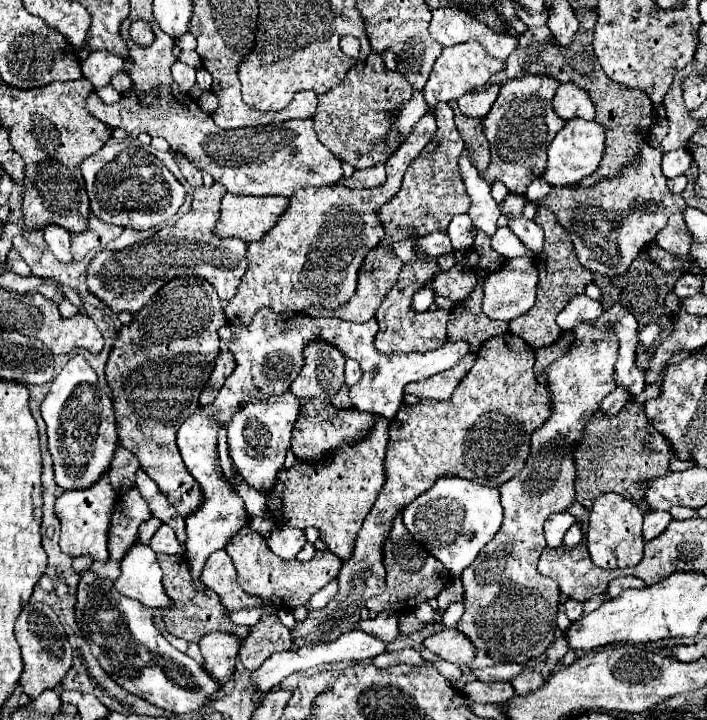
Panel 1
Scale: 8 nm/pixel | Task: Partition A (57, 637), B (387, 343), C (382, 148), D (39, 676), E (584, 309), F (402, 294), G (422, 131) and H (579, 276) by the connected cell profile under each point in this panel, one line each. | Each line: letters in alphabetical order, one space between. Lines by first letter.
A D
B F
C
E
G
H

